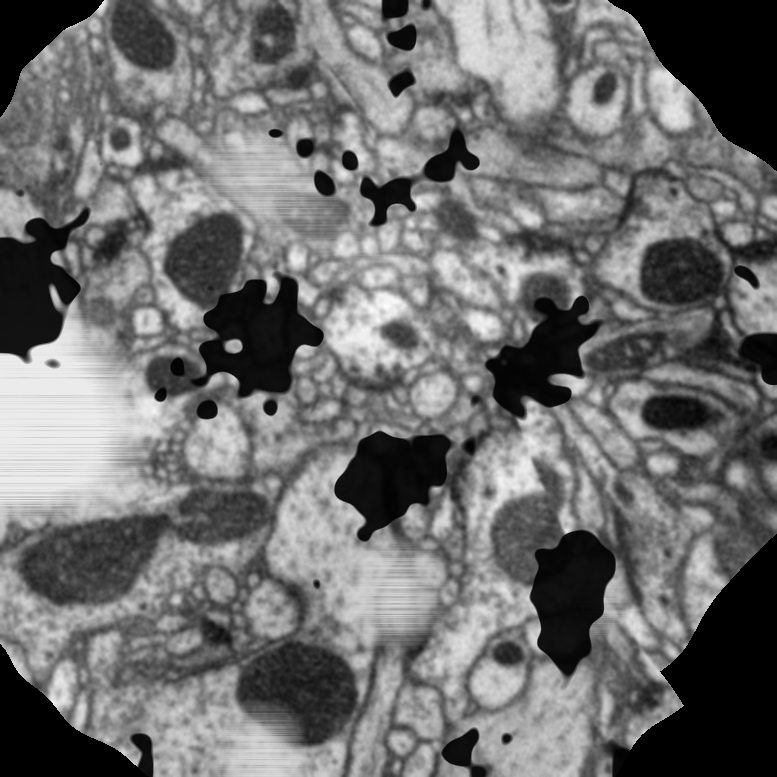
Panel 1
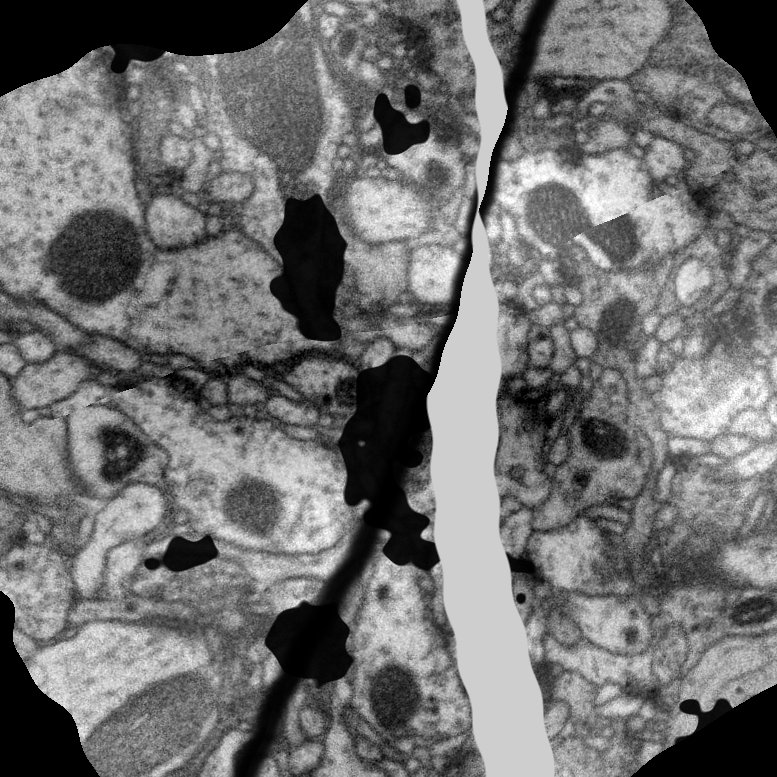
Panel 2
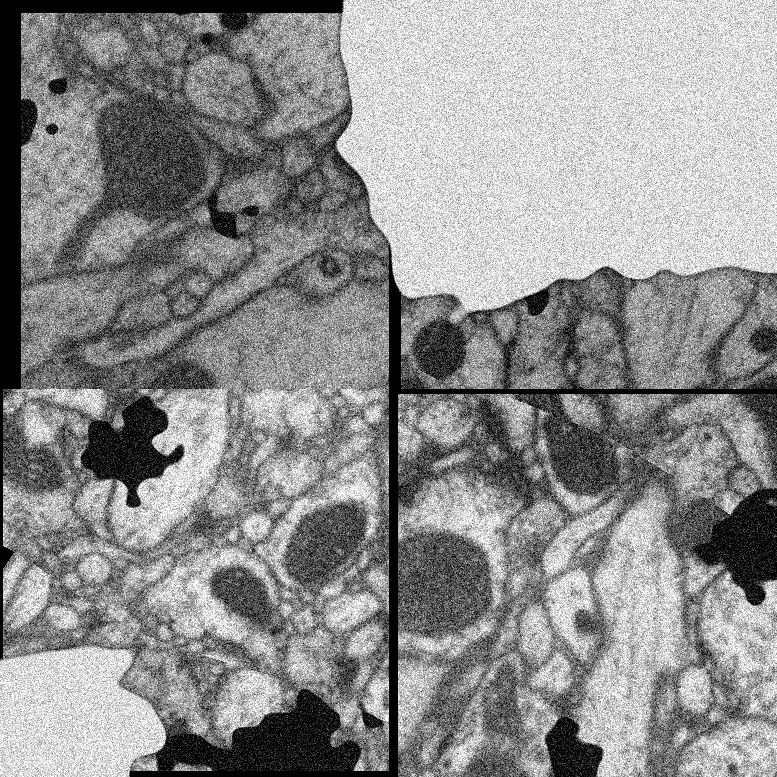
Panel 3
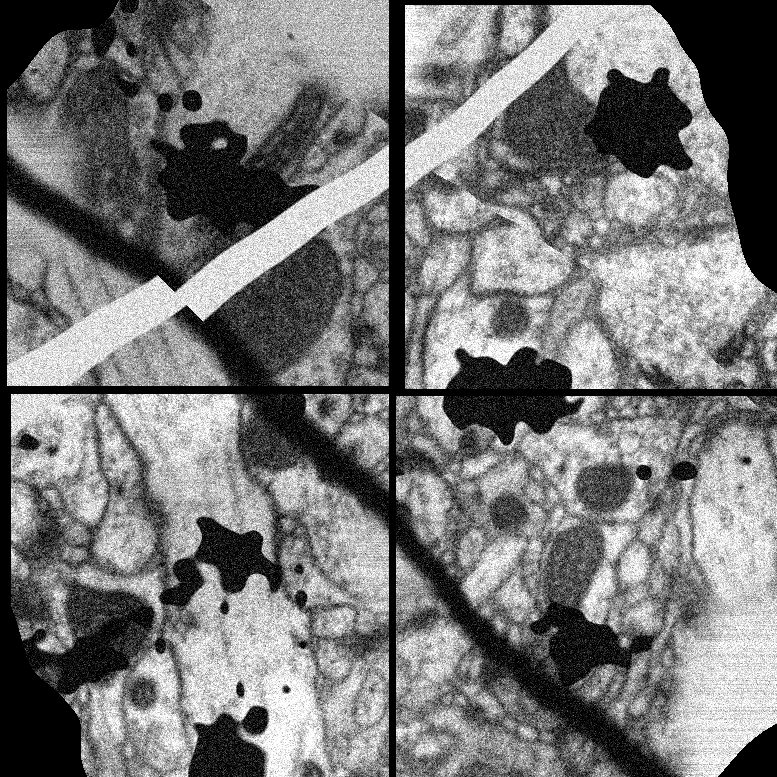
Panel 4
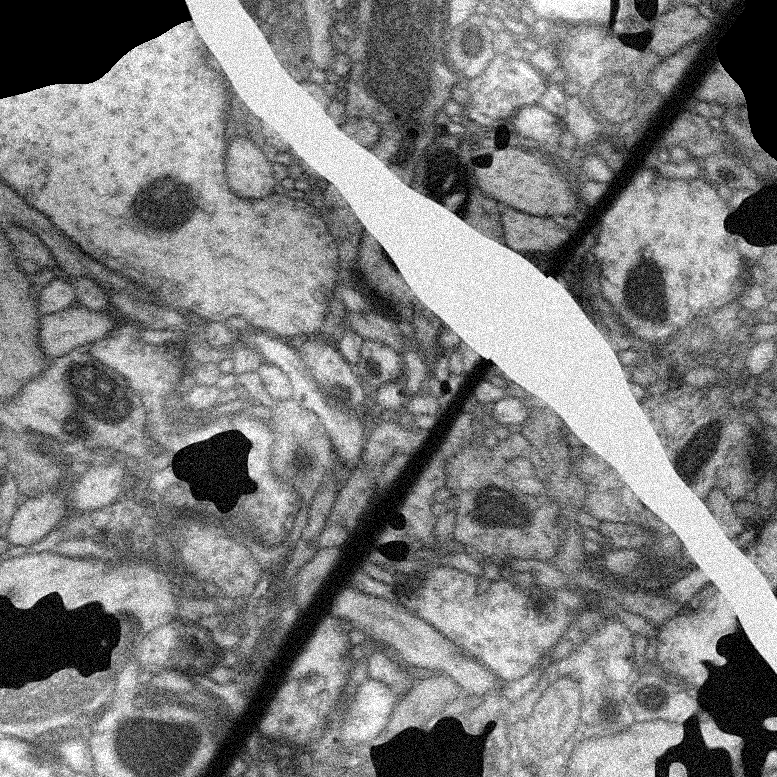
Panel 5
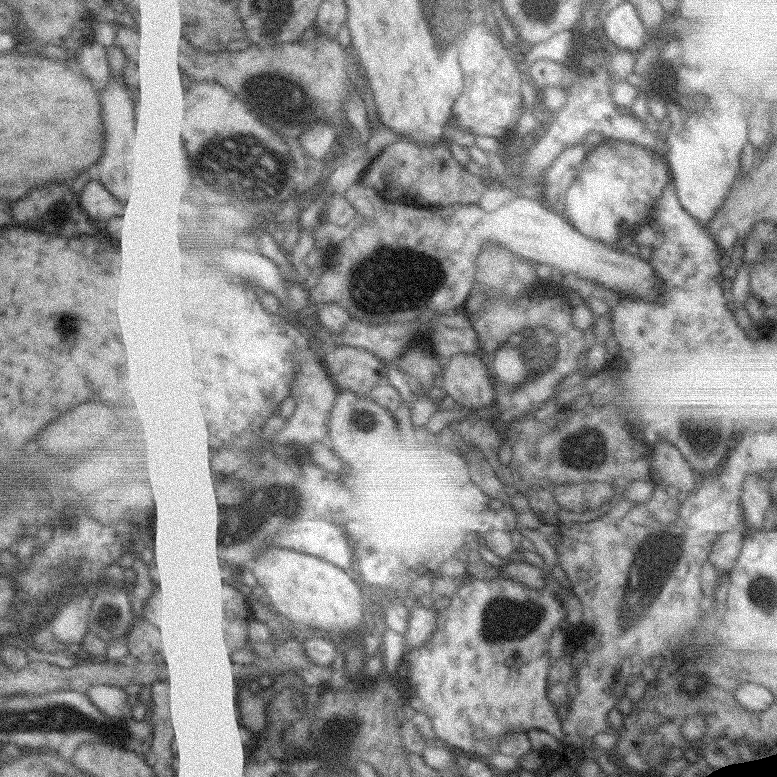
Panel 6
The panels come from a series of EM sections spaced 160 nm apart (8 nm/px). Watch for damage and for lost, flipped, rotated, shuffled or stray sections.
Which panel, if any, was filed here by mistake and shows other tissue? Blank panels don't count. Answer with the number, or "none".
none

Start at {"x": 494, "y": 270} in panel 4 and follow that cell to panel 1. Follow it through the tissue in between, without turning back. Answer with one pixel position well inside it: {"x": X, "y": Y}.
{"x": 273, "y": 609}

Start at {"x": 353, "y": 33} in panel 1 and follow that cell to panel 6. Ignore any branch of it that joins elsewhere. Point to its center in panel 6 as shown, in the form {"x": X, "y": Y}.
{"x": 724, "y": 552}

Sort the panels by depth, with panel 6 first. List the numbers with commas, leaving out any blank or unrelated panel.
6, 5, 2, 1, 3, 4

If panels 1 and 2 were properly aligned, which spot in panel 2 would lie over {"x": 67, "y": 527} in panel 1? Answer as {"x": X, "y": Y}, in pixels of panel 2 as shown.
{"x": 314, "y": 55}

